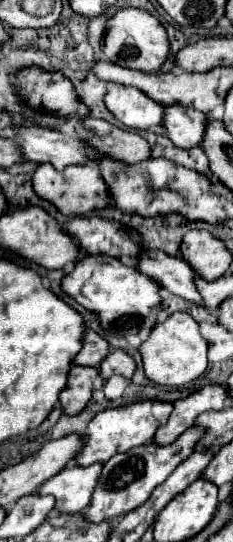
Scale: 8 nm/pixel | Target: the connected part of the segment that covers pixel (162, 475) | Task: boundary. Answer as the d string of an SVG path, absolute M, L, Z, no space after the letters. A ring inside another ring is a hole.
M192 426L176 442L172 442L168 446L160 446L156 442L150 442L144 446L138 446L136 450L116 454L114 458L110 458L104 464L100 482L96 486L96 494L92 494L92 504L88 506L88 510L84 510L84 516L90 522L114 520L114 518L138 508L140 504L144 504L150 498L150 492L160 482L164 482L168 478L168 474L196 450L196 444L204 434L206 434L206 430L202 426Z

